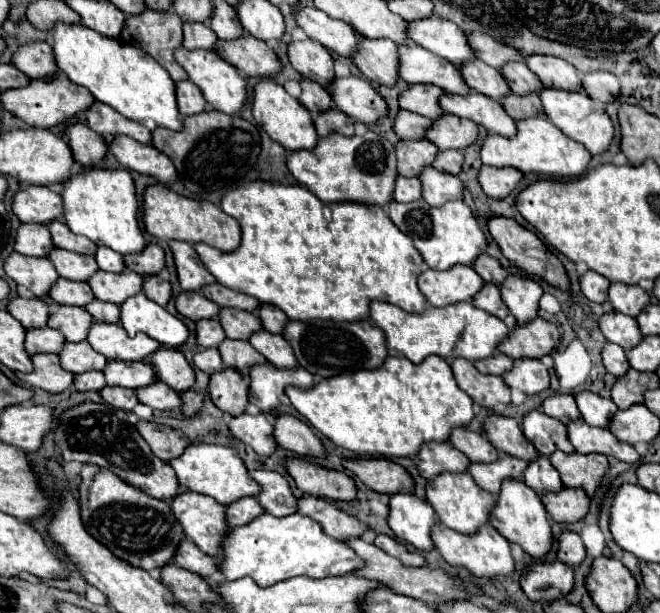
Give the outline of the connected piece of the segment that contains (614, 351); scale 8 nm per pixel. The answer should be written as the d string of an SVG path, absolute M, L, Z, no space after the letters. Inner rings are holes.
M607 342L601 350L601 358L603 358L603 366L607 368L609 374L613 376L623 376L629 370L629 362L625 358L625 350Z

